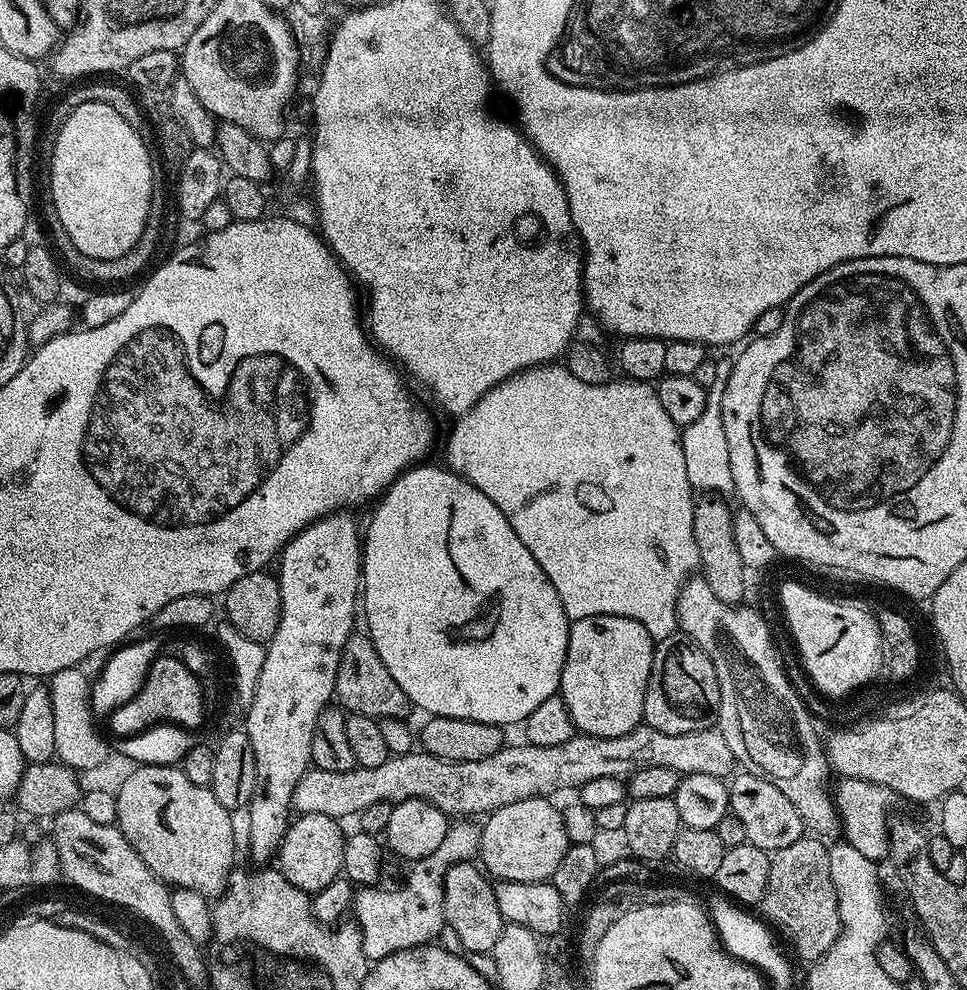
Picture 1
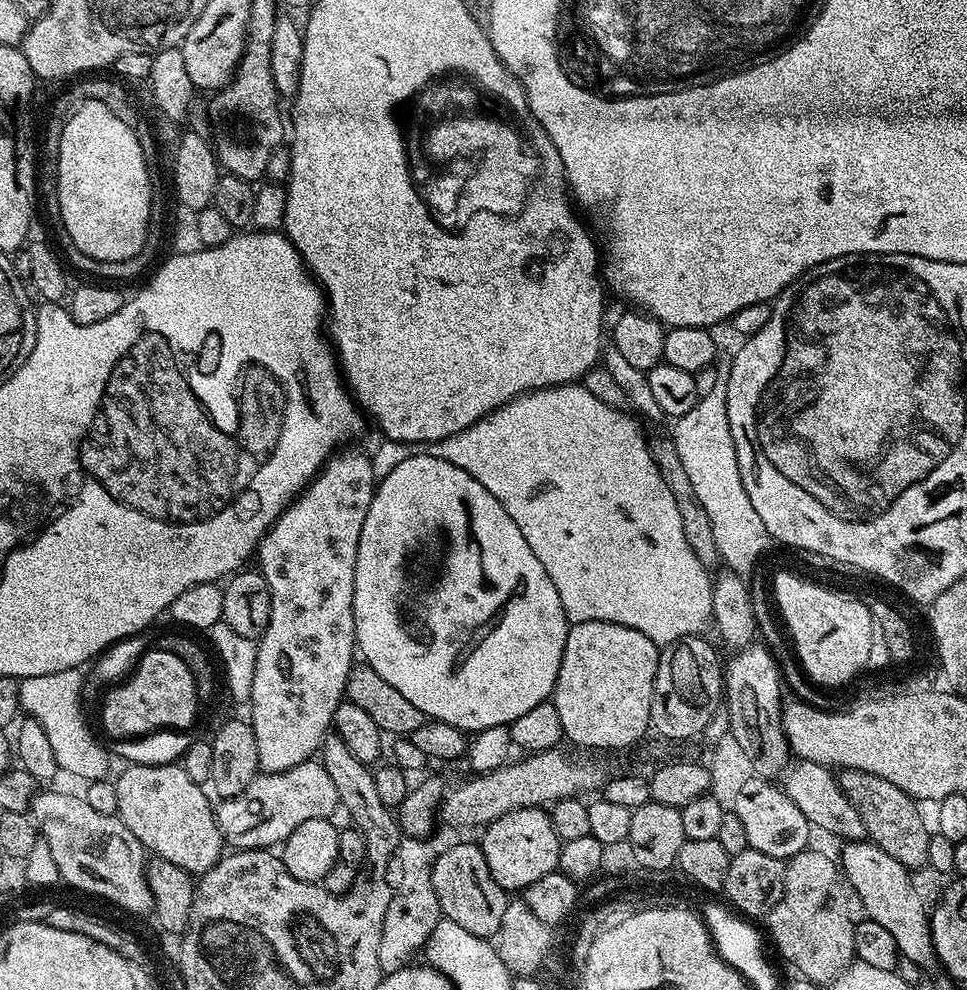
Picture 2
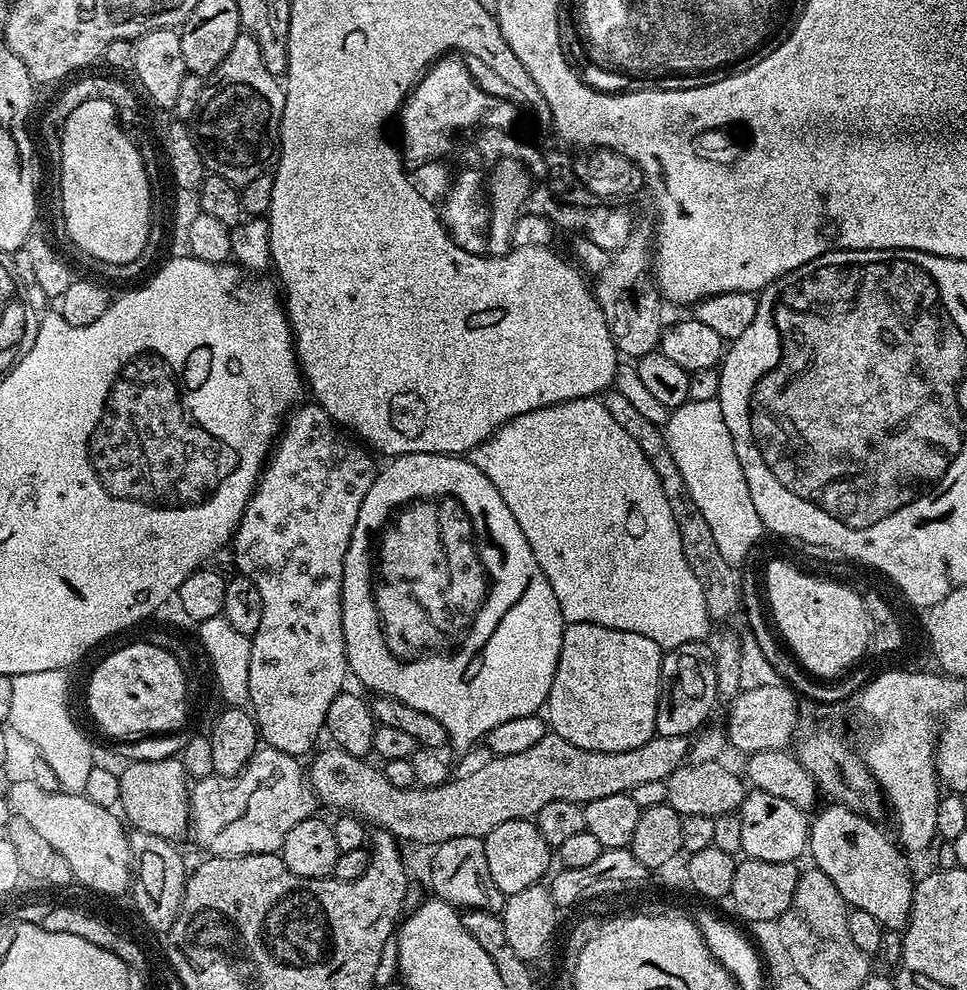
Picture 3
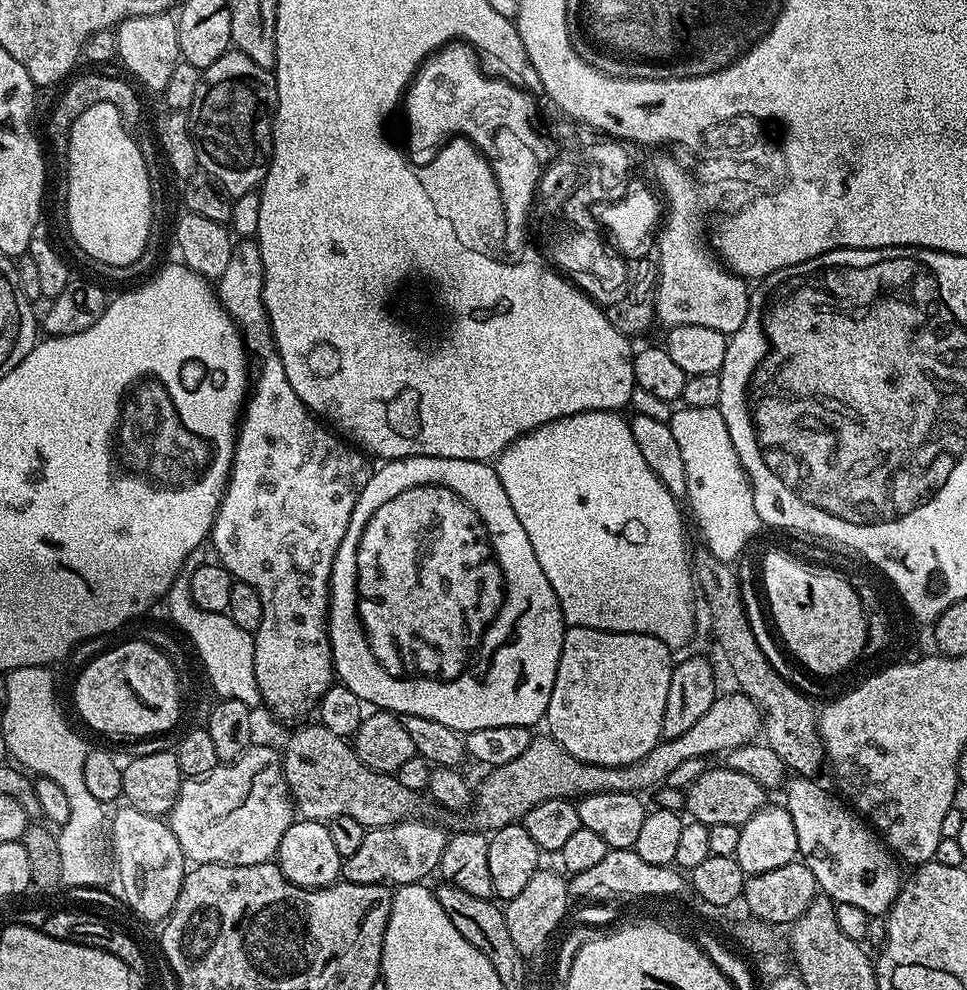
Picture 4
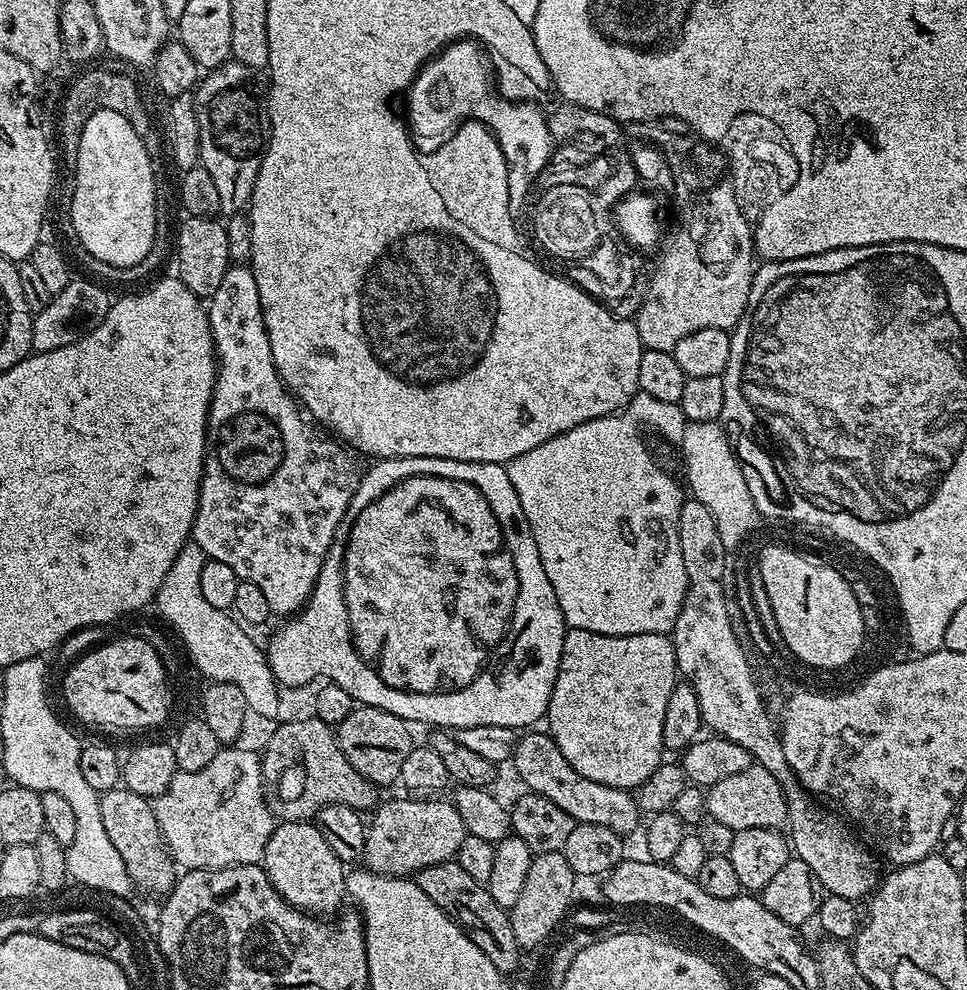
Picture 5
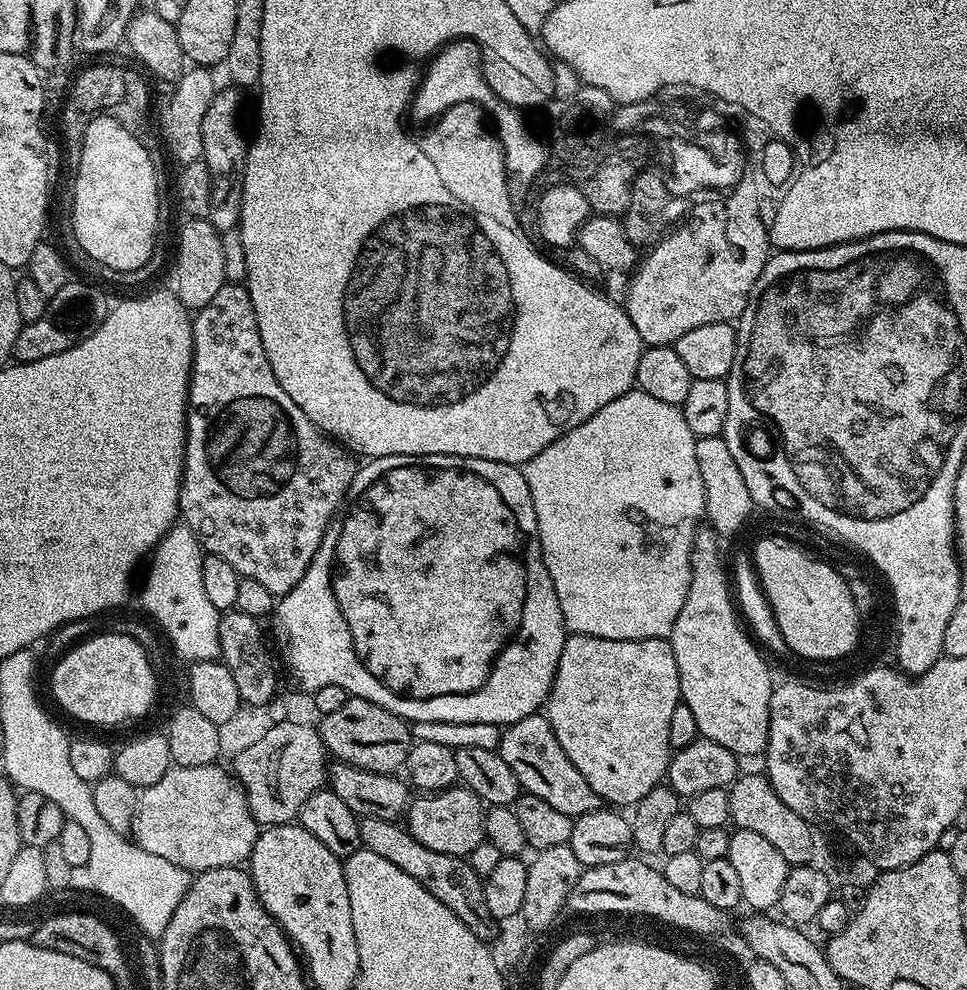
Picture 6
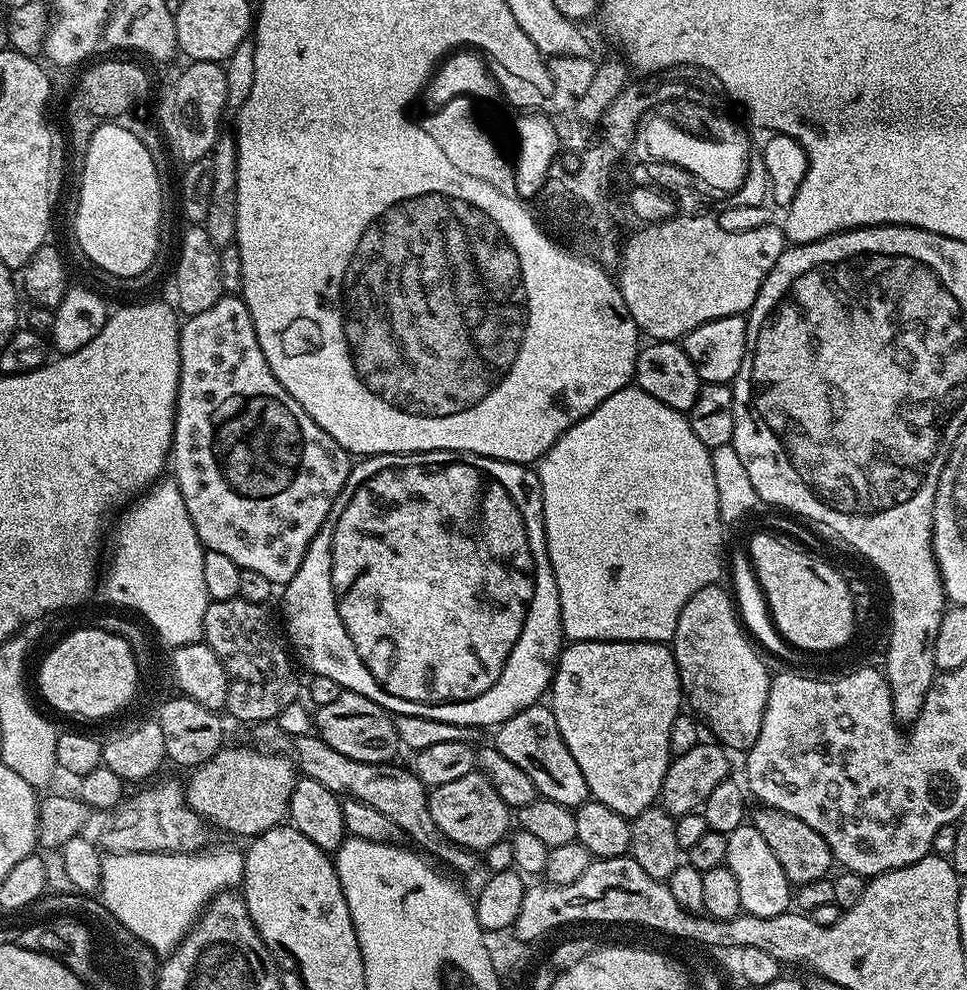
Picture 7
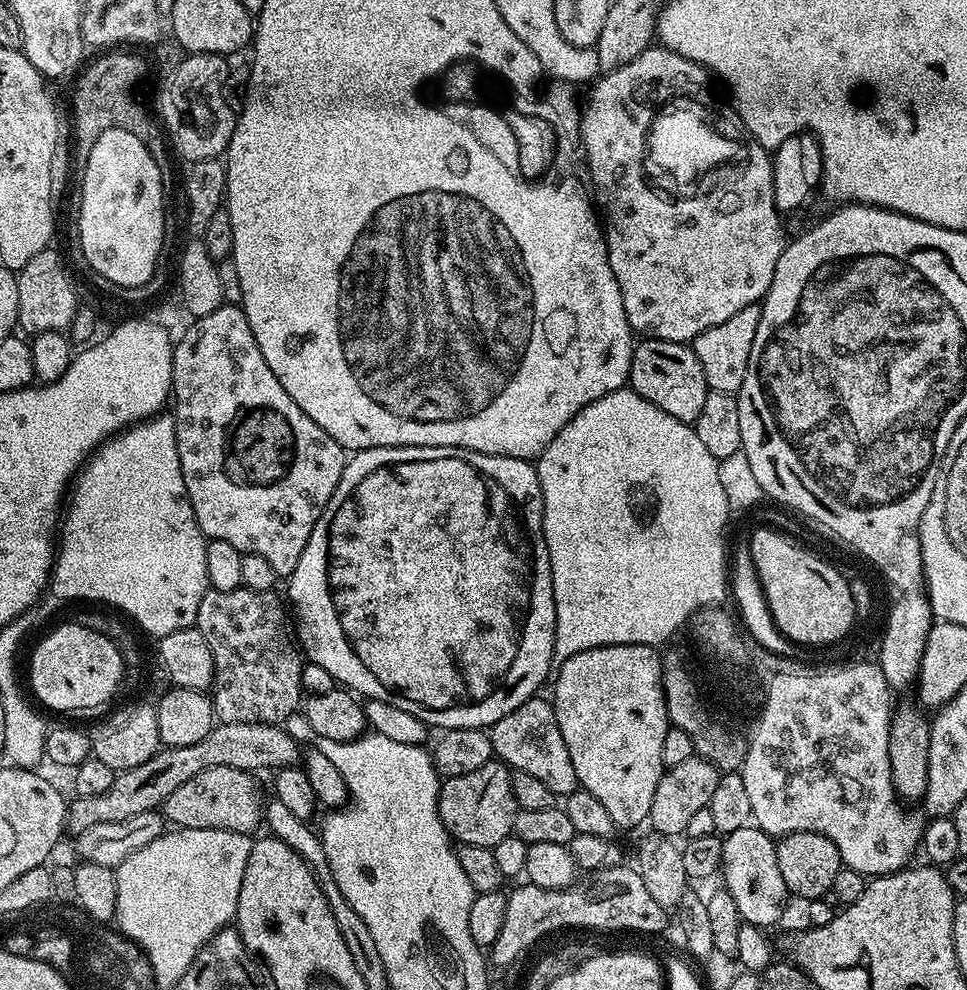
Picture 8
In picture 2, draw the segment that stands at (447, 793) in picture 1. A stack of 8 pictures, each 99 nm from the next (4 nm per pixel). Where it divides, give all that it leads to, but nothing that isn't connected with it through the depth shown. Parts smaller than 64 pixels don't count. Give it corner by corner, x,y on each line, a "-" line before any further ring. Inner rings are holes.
316,758
302,762
285,772
258,774
250,782
250,786
246,786
246,790
242,790
242,794
221,799
219,803
215,805
216,821
221,834
224,835
225,845
236,850
245,848
268,850
273,846
283,845
286,837
294,834
294,830
298,830
298,826
302,826
302,822
327,820
333,815
332,811
340,808
338,790
334,790
334,782
330,778
330,774
326,774
324,765

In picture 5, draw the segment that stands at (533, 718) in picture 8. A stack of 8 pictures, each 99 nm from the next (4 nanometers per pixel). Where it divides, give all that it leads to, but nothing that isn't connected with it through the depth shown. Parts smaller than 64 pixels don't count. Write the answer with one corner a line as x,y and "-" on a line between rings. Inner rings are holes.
528,730
517,739
516,749
512,752
510,761
511,767
516,767
516,772
520,775
523,787
530,792
542,794
542,798
550,798
550,802
555,802
561,810
566,810
570,818
574,818
577,824
589,824
590,826
607,826
609,830
614,830
614,834
628,838
636,827
641,827
640,819
642,813
637,797
629,789
615,788
614,786
602,786
602,782
590,782
590,778
582,778
566,758
562,758
562,750
554,743
551,735
547,731

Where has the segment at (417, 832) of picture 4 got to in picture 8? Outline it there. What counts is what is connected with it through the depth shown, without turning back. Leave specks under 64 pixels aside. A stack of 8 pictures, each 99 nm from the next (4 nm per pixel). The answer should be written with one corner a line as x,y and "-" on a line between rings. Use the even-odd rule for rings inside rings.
493,758
486,762
486,766
478,766
478,770
470,774
447,777
440,785
438,810
453,841
495,848
502,838
513,835
512,827
518,811
508,765
499,758

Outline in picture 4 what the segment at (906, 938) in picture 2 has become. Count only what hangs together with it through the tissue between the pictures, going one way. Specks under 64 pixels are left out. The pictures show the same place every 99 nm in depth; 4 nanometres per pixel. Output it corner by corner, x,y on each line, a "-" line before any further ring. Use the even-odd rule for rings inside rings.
792,774
782,788
788,795
786,807
794,818
794,831
798,833
799,859
813,874
817,889
829,900
858,906
858,910
869,916
887,913
902,883
897,857
843,799
835,800
816,782
813,777

